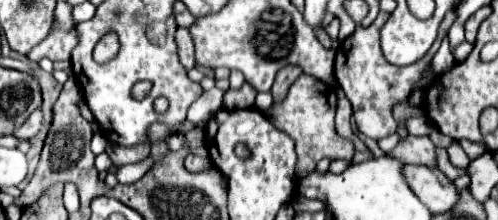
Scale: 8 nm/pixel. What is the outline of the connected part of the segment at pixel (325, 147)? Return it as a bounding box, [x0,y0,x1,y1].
[266,74,354,178]

